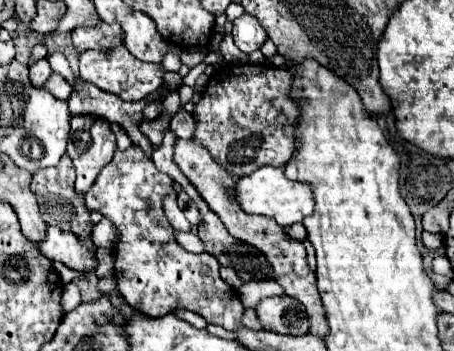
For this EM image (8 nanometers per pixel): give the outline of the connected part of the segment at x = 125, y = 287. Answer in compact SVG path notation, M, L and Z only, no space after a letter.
M130 146L124 152L116 150L112 162L98 174L86 194L86 206L110 218L120 230L120 240L114 250L118 290L144 316L158 318L184 308L200 314L210 324L238 330L244 306L238 292L220 278L220 262L206 252L192 254L174 242L172 226L162 208L162 200L170 190L172 178L156 170L154 162L138 146Z

